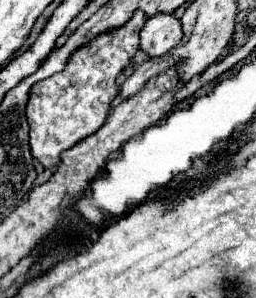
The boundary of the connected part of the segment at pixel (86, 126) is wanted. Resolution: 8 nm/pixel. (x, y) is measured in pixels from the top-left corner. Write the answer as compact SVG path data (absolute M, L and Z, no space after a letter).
M130 20L126 26L110 34L102 34L102 38L94 38L94 42L88 42L74 52L64 72L34 84L34 90L30 90L30 102L26 106L26 118L30 126L30 150L42 166L58 166L64 150L72 148L106 124L112 102L120 92L116 78L128 64L132 64L134 54L140 50L138 34L144 22L146 20Z

